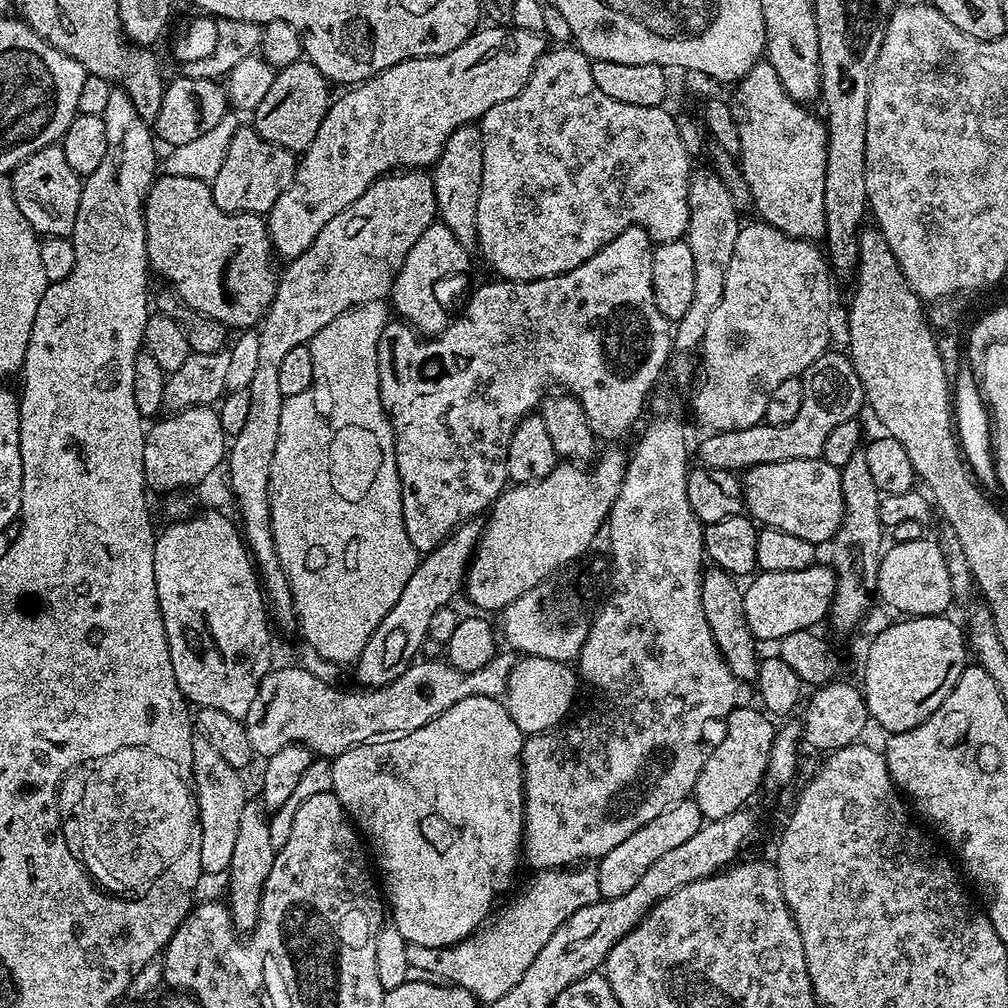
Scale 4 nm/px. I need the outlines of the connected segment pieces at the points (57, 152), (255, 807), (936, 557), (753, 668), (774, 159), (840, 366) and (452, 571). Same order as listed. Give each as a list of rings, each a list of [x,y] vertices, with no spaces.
[[[55,144],[36,151],[12,170],[9,180],[18,210],[39,237],[71,237],[78,203],[81,201],[83,181],[76,171],[70,169],[61,145]]]
[[[249,799],[248,803],[242,806],[242,818],[238,822],[238,839],[226,873],[228,912],[232,915],[232,925],[241,934],[251,932],[252,927],[258,922],[264,883],[266,878],[270,878],[270,870],[274,866],[277,845],[272,844],[272,828],[268,825],[268,819],[270,819],[269,813],[259,799]]]
[[[925,538],[914,542],[893,543],[892,549],[885,551],[880,558],[878,566],[878,578],[876,579],[875,595],[880,596],[885,605],[893,613],[903,614],[905,617],[914,616],[938,616],[949,611],[948,604],[953,603],[952,591],[950,590],[950,574],[946,571],[946,558],[942,554],[940,545],[935,539]]]
[[[715,566],[709,567],[700,577],[700,593],[702,594],[702,614],[706,614],[706,622],[710,622],[710,634],[714,634],[714,642],[737,681],[755,681],[760,660],[756,656],[758,641],[753,636],[750,626],[746,622],[744,609],[744,588],[737,577],[731,576],[726,570]]]
[[[767,62],[756,63],[751,70],[744,75],[743,78],[735,85],[736,93],[730,96],[732,112],[736,115],[736,125],[738,126],[738,138],[740,139],[740,169],[746,178],[746,186],[750,186],[750,194],[752,195],[752,207],[755,215],[763,223],[774,226],[778,230],[782,230],[787,236],[794,240],[811,240],[819,241],[824,235],[824,195],[826,194],[826,146],[828,145],[828,131],[824,125],[823,119],[819,115],[816,116],[811,112],[811,107],[805,106],[801,101],[790,98],[786,94],[786,90],[782,86],[782,82],[778,82],[778,74],[774,74],[774,66]]]
[[[829,350],[822,353],[818,359],[810,362],[800,377],[802,406],[794,422],[786,422],[782,426],[761,422],[742,430],[712,432],[700,444],[699,463],[706,468],[747,470],[770,462],[821,459],[826,437],[833,432],[834,426],[842,426],[842,422],[857,419],[861,415],[860,407],[863,409],[866,404],[862,382],[846,370],[846,356],[843,351],[840,352]]]
[[[479,519],[468,520],[457,526],[447,540],[443,540],[417,563],[414,574],[410,574],[410,582],[402,586],[398,602],[394,602],[390,614],[386,614],[374,634],[370,634],[370,642],[366,642],[362,654],[354,661],[356,680],[360,683],[357,685],[371,690],[392,684],[421,655],[420,647],[428,640],[430,618],[437,610],[449,607],[456,591],[465,587],[468,566],[476,554],[481,531]]]

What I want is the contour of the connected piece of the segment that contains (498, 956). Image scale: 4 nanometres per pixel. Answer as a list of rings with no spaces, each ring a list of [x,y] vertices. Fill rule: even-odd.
[[[572,866],[537,871],[533,875],[536,877],[520,893],[515,893],[516,900],[510,901],[504,912],[497,911],[491,923],[479,934],[460,940],[449,948],[409,944],[406,962],[410,966],[439,973],[440,979],[449,985],[470,990],[477,1001],[491,1002],[502,998],[502,994],[509,992],[526,970],[530,970],[530,964],[538,958],[538,950],[550,942],[550,934],[554,934],[566,918],[602,898],[600,876],[592,868],[595,867]]]

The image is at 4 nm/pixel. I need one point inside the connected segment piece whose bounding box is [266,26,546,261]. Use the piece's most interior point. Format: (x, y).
(399, 119)

